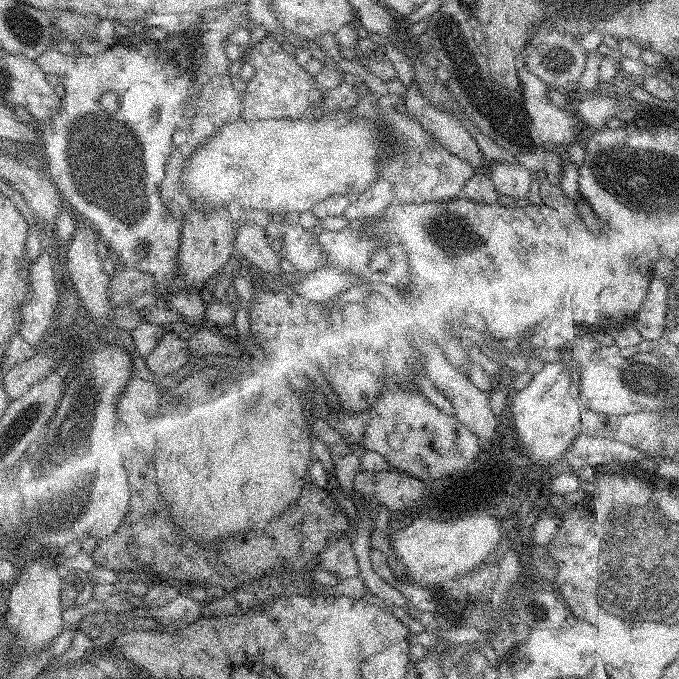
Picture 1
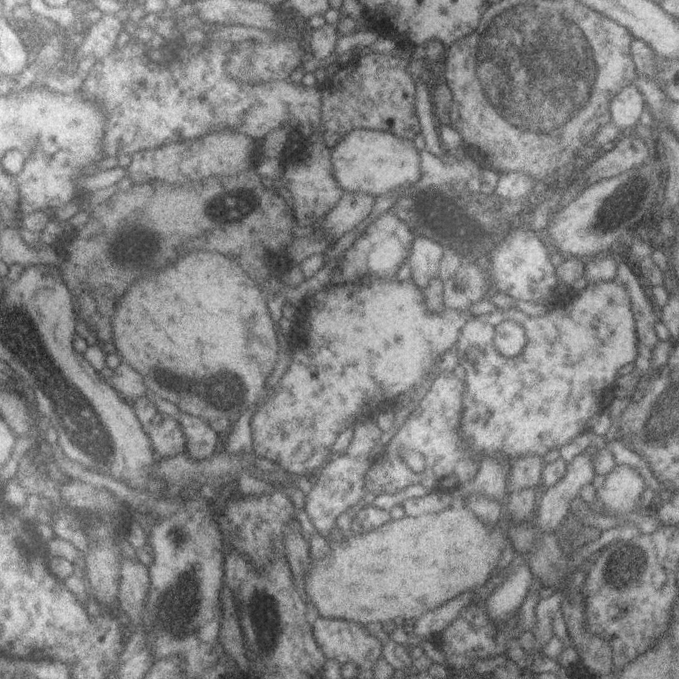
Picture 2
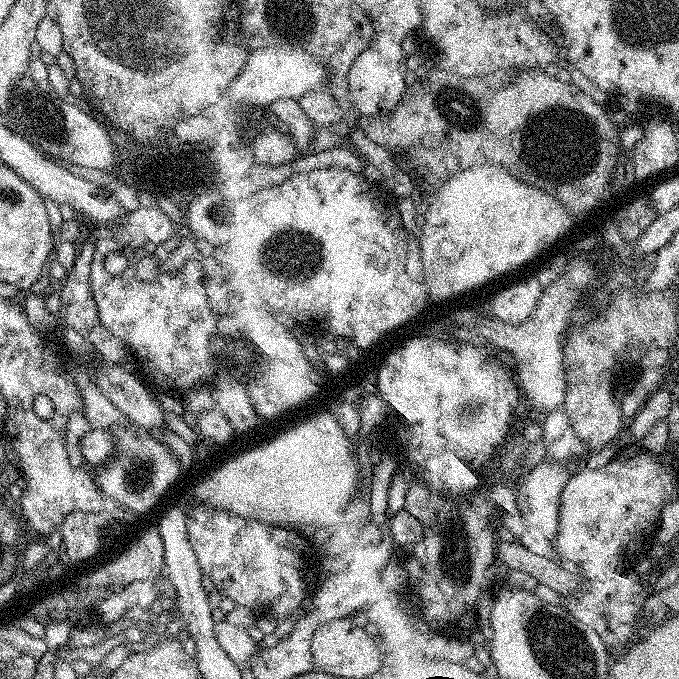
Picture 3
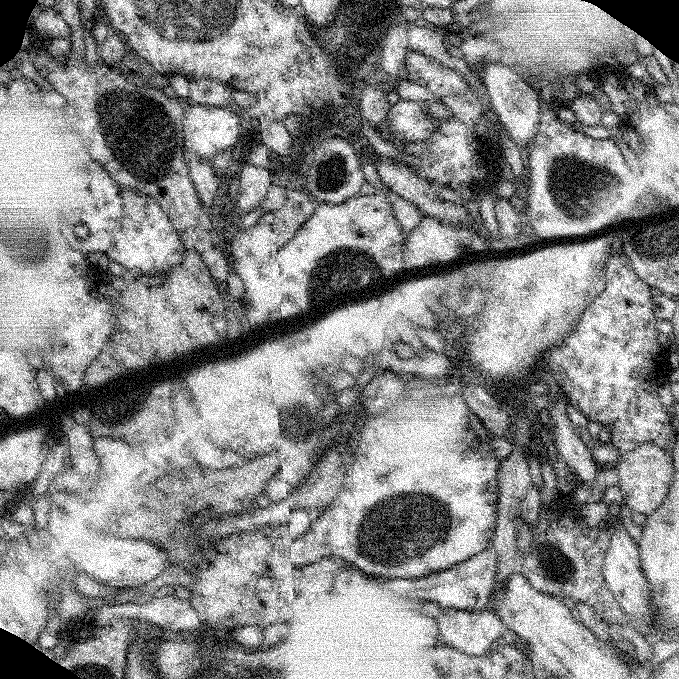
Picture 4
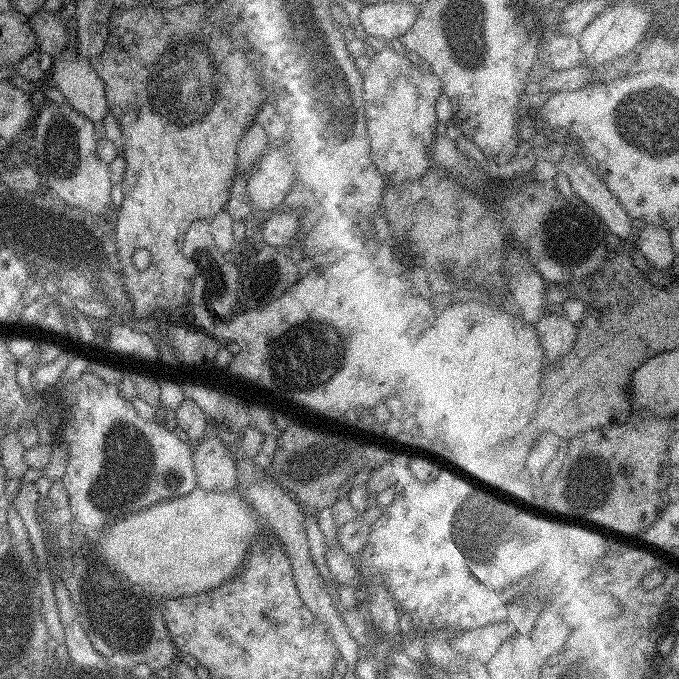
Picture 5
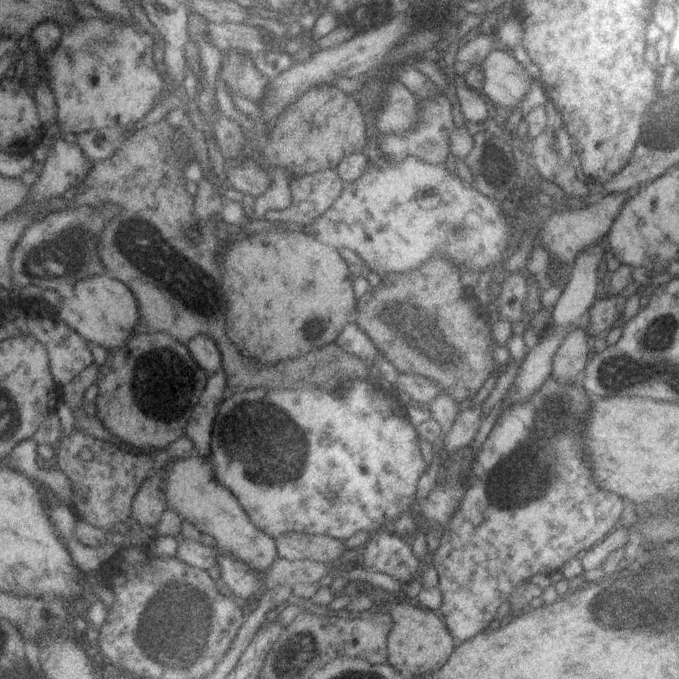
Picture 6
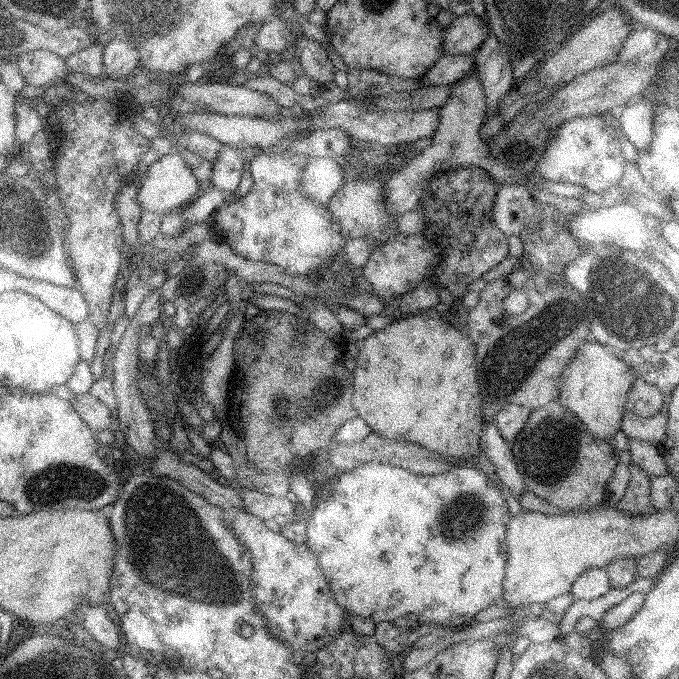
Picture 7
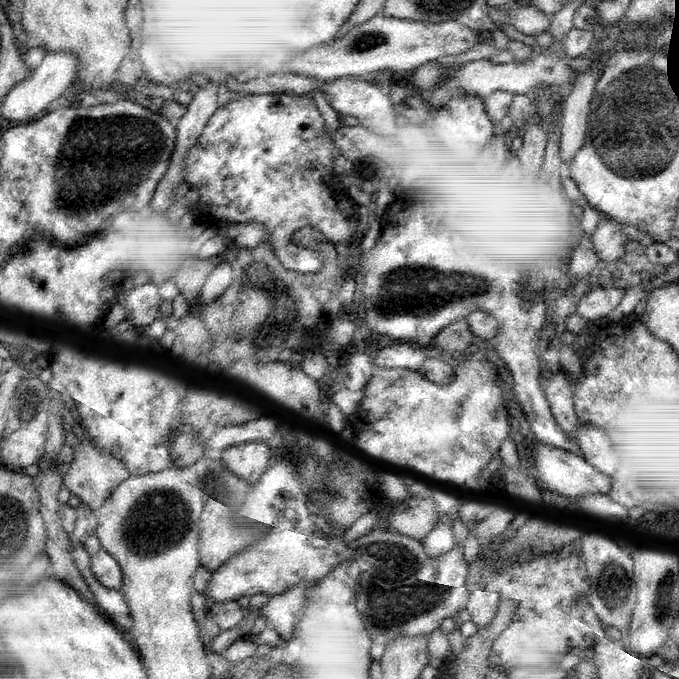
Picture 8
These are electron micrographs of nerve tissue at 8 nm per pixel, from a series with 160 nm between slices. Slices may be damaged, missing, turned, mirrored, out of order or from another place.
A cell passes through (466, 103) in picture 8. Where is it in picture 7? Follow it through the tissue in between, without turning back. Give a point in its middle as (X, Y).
(169, 185)

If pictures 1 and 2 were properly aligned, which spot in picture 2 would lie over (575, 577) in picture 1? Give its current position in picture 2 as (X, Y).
(466, 88)

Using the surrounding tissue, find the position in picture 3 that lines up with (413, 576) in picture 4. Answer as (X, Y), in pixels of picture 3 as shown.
(503, 443)

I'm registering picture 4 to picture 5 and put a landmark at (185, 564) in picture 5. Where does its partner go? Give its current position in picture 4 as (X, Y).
(586, 250)

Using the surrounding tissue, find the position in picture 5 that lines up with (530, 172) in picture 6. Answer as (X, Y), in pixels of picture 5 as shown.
(220, 293)

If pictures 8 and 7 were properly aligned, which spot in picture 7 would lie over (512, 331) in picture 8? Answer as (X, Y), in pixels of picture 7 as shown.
(341, 137)

